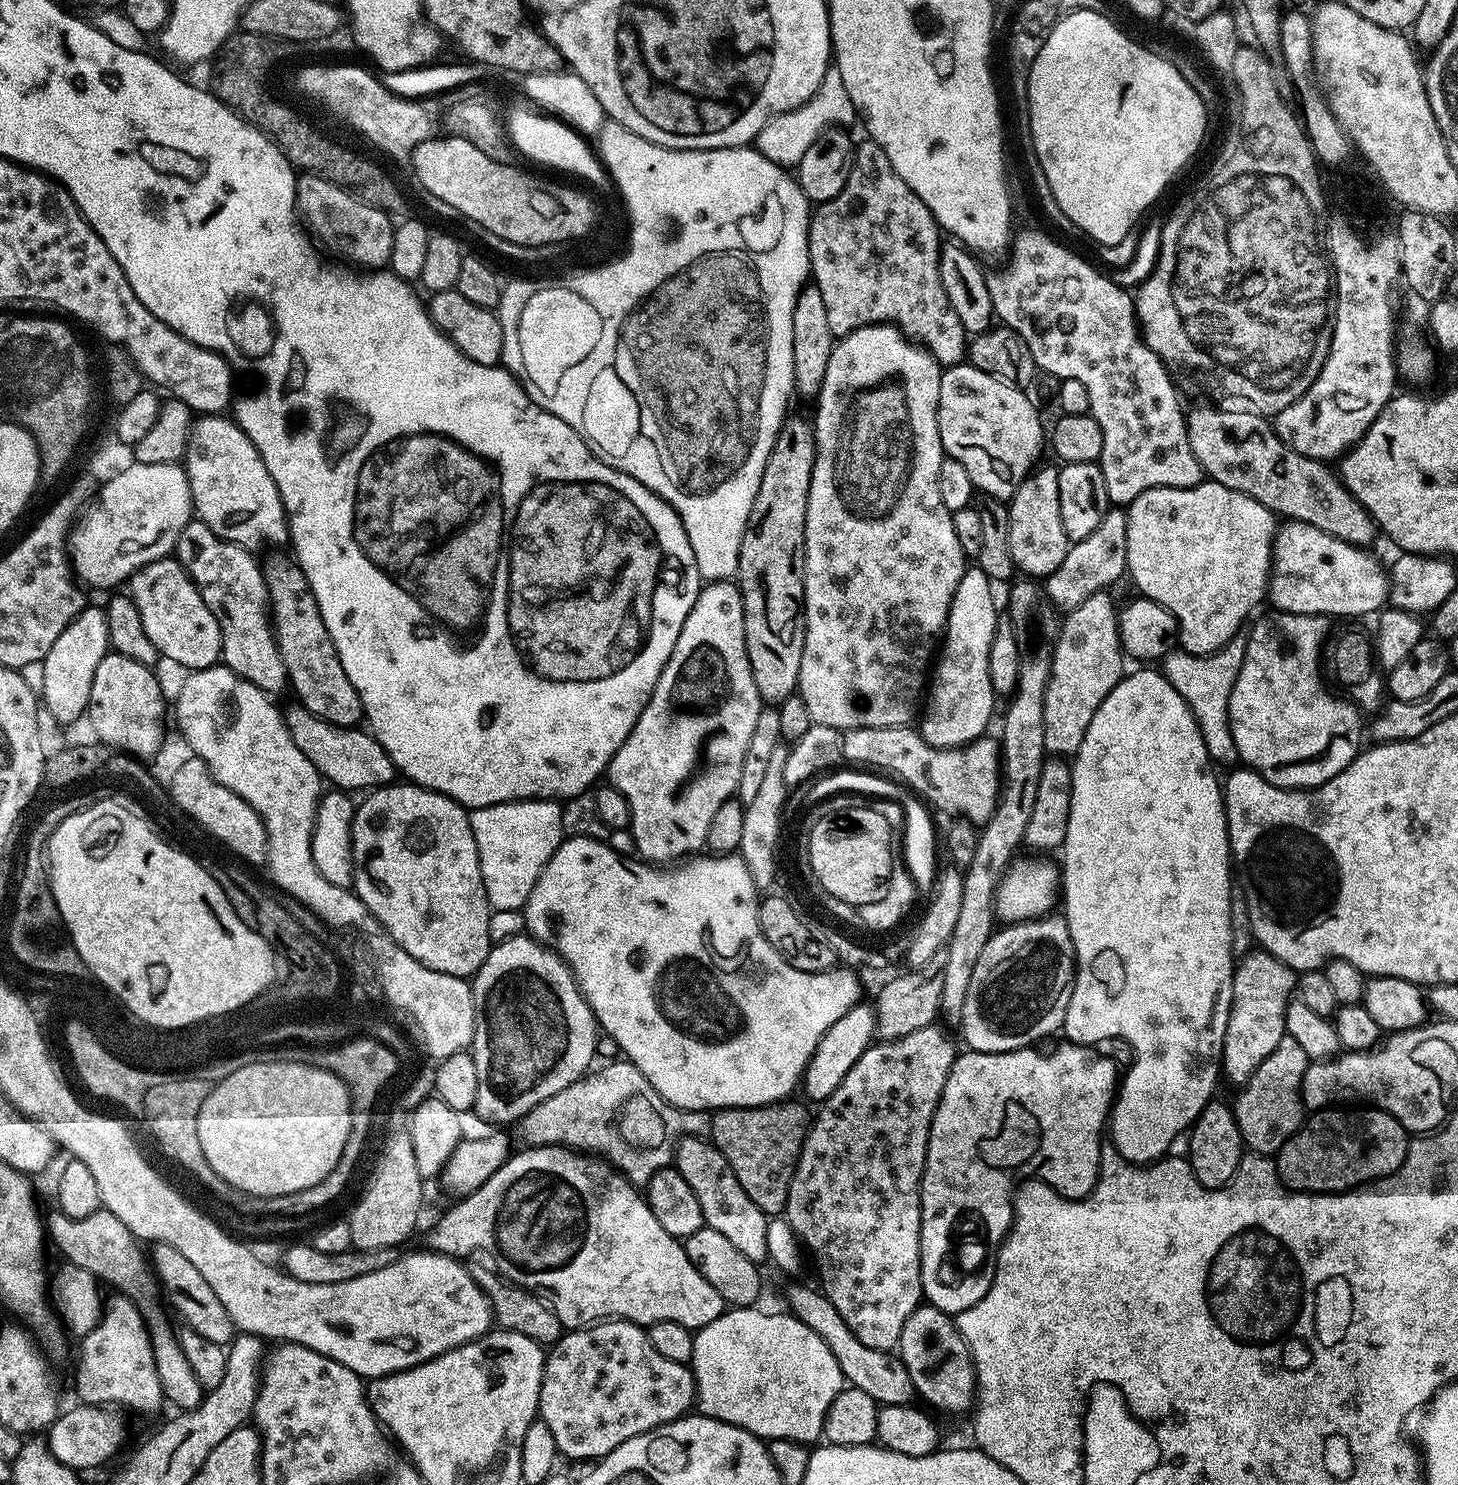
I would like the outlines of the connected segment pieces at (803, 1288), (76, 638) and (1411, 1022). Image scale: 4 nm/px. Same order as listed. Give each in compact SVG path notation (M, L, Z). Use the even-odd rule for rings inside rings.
M792 1284L788 1288L787 1311L797 1316L803 1324L810 1326L826 1346L830 1346L830 1354L838 1362L845 1381L851 1387L858 1390L866 1390L881 1405L886 1404L907 1404L913 1399L914 1389L910 1382L910 1374L904 1363L900 1361L899 1355L882 1348L871 1348L862 1342L842 1322L838 1310L825 1298L819 1287L811 1288L808 1284Z
M92 604L85 605L83 611L72 620L70 626L66 626L66 630L58 636L54 645L50 646L46 658L41 661L43 682L40 696L43 707L56 704L56 700L52 700L48 692L84 692L84 696L90 696L94 671L97 668L76 668L76 664L92 664L92 660L102 660L107 656L110 647L104 608L92 606ZM76 676L88 676L88 684L84 684L84 680L80 680L80 684L68 684L68 680L76 680Z
M1329 960L1322 971L1326 974L1328 983L1332 985L1332 993L1337 1005L1360 1004L1370 1014L1378 1026L1388 1034L1401 1032L1407 1028L1417 1028L1419 1024L1429 1019L1430 1009L1426 1003L1426 992L1421 985L1406 982L1406 978L1390 978L1389 976L1374 976L1367 981L1363 972L1357 970L1345 960Z

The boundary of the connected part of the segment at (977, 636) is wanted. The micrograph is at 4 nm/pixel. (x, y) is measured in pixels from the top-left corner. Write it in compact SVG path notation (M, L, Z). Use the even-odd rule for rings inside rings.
M968 566L965 567L962 578L958 582L958 590L954 590L954 598L950 602L948 625L944 627L942 643L939 645L938 655L930 672L930 683L926 688L926 703L918 720L920 737L935 748L960 748L972 740L979 740L987 733L984 731L992 720L994 693L990 682L990 646L994 642L998 619L992 588L994 588L993 581L988 579L988 575L979 566Z

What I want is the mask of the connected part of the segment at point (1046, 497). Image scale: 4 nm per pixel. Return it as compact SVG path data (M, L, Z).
M1037 467L1018 486L1018 490L1007 501L1010 514L1010 558L1025 577L1046 578L1062 566L1070 541L1062 526L1062 505L1058 502L1058 474L1060 468Z

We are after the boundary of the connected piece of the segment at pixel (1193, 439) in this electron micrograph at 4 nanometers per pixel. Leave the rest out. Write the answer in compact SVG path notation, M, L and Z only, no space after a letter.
M1188 408L1188 437L1190 450L1194 450L1194 458L1198 458L1205 477L1226 486L1230 490L1238 490L1266 506L1277 517L1285 521L1301 520L1334 538L1342 538L1342 542L1353 544L1356 548L1368 546L1375 536L1378 536L1376 522L1372 515L1350 494L1350 490L1335 471L1332 472L1327 463L1314 458L1306 458L1298 454L1289 444L1284 444L1278 438L1275 427L1258 412L1219 412L1216 408Z

